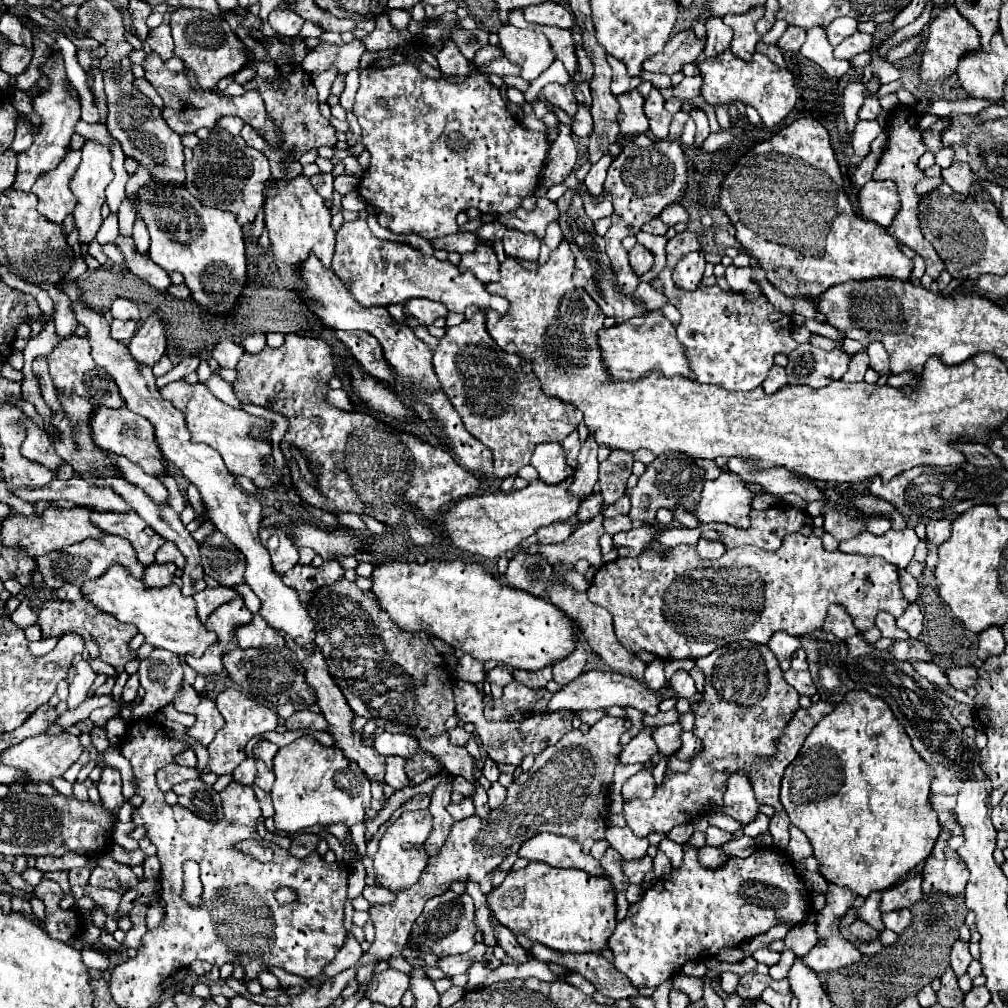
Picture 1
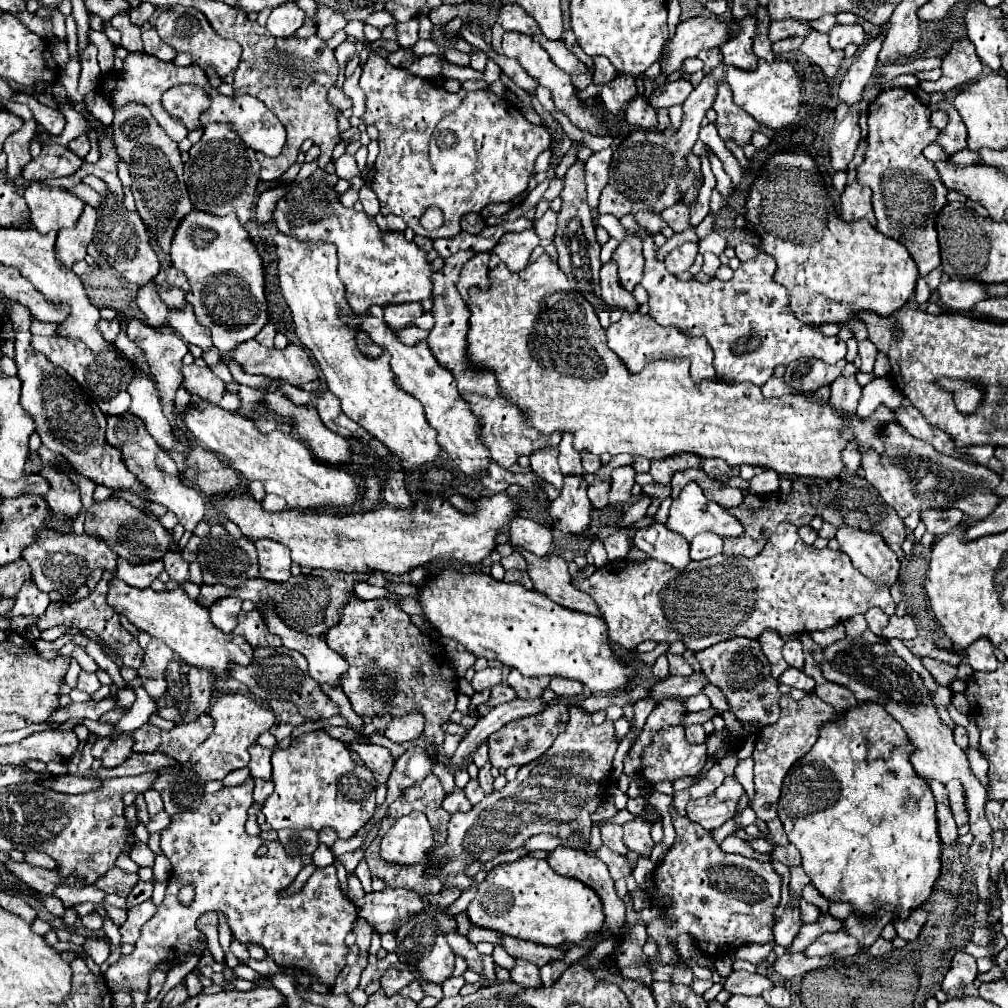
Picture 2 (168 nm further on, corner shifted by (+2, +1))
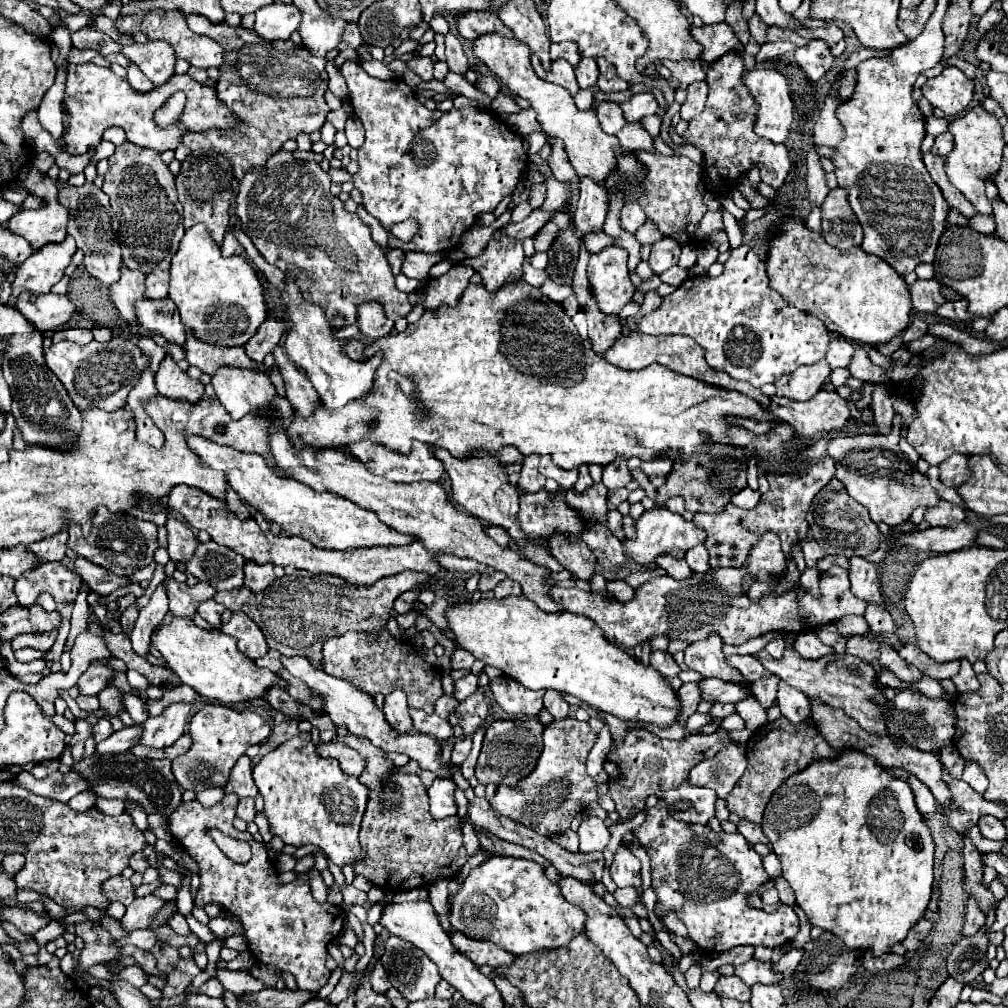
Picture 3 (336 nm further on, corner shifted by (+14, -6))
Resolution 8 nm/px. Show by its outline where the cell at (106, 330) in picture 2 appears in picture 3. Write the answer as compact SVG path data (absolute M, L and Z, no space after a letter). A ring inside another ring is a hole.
M61 330L61 332L55 332L53 334L53 342L59 342L59 340L71 340L75 344L89 344L93 340L91 332L89 330Z

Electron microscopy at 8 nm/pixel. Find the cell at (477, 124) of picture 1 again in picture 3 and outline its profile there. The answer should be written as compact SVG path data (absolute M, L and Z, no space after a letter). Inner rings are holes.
M345 62L341 66L341 74L349 86L353 112L365 128L365 142L359 148L359 172L351 178L353 186L363 194L365 210L375 216L385 230L407 218L413 218L419 224L417 234L409 242L389 236L389 248L399 248L403 252L449 252L459 244L457 236L463 234L479 214L493 212L505 196L515 192L527 166L523 140L519 134L513 134L503 126L493 114L477 108L431 112L419 104L413 90L401 80L385 82L373 78L355 62Z

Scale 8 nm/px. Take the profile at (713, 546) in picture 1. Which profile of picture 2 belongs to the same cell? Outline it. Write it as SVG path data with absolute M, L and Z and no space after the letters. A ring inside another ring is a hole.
M699 533L691 541L691 559L693 561L709 559L721 551L723 551L723 539L717 537L715 533Z

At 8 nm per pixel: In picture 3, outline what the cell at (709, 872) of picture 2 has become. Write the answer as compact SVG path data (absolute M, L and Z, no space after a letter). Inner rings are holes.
M659 800L653 808L645 812L645 822L633 828L635 838L641 842L645 852L651 856L653 870L653 888L657 892L657 916L663 918L669 910L677 914L677 918L687 926L689 938L703 948L705 952L727 952L737 946L769 946L777 948L787 944L799 932L799 919L793 909L782 904L773 914L763 910L755 910L747 906L747 892L759 888L769 880L763 870L761 856L753 850L751 844L743 836L725 838L719 842L719 834L703 824L685 824L667 814L667 806Z

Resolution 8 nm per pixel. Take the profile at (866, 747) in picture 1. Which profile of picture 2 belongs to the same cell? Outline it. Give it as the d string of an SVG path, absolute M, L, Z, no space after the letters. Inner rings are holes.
M865 701L865 705L857 703L857 709L849 709L849 713L845 713L845 717L837 717L835 721L825 723L821 727L817 743L811 747L809 753L805 753L805 757L801 757L801 761L797 761L793 765L793 769L787 773L783 787L781 787L779 819L785 827L789 841L801 851L801 857L803 857L801 865L803 865L805 873L811 877L811 883L829 901L847 901L855 907L855 913L861 913L861 915L869 915L869 913L877 911L879 907L883 907L887 911L895 911L897 919L905 919L905 917L909 917L909 913L913 909L917 909L929 897L929 893L935 885L935 879L939 877L943 845L941 845L941 839L937 833L935 801L933 801L933 793L931 793L929 785L921 777L917 777L917 773L909 761L909 753L913 753L913 745L909 745L909 741L905 741L905 731L901 729L901 725L897 725L897 721L893 721L893 717L889 717L889 713L885 709L881 709L881 705L869 705L867 701Z

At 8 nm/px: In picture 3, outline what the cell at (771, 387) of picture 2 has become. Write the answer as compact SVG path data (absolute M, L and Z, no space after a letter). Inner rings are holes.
M827 390L817 392L807 402L793 402L789 398L773 396L769 412L775 418L781 418L791 424L795 432L805 438L845 430L851 420L847 402L837 392Z

